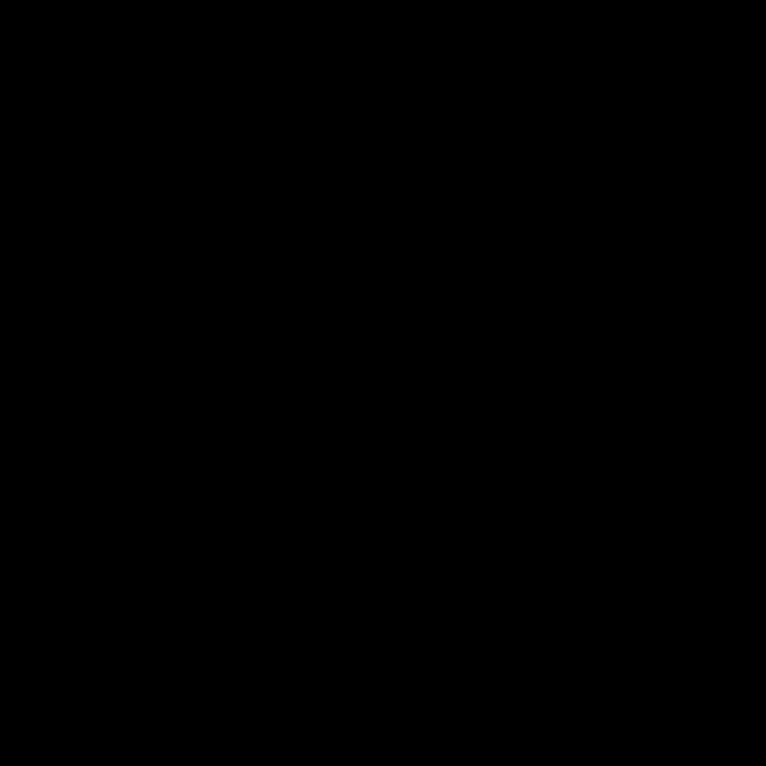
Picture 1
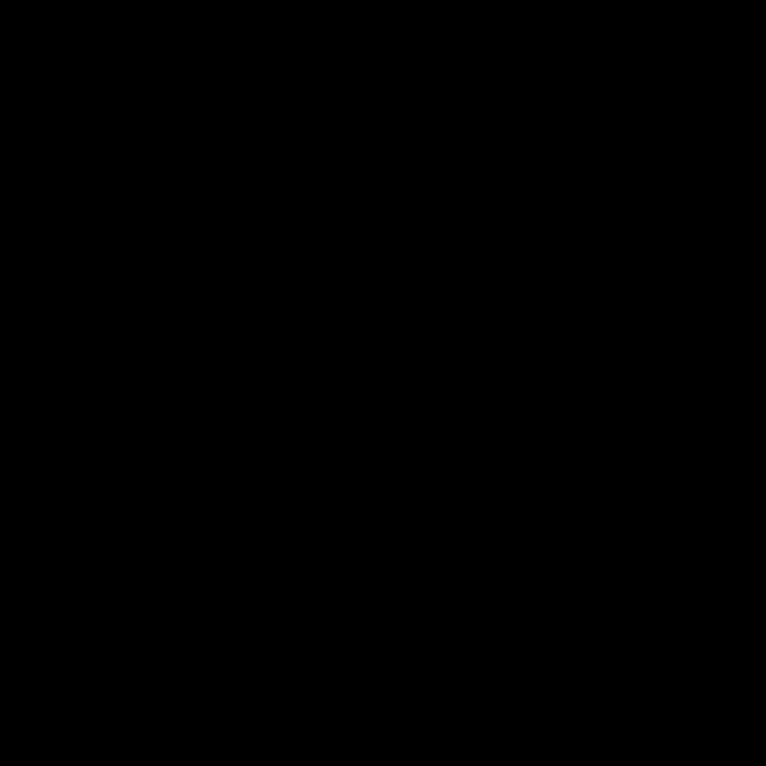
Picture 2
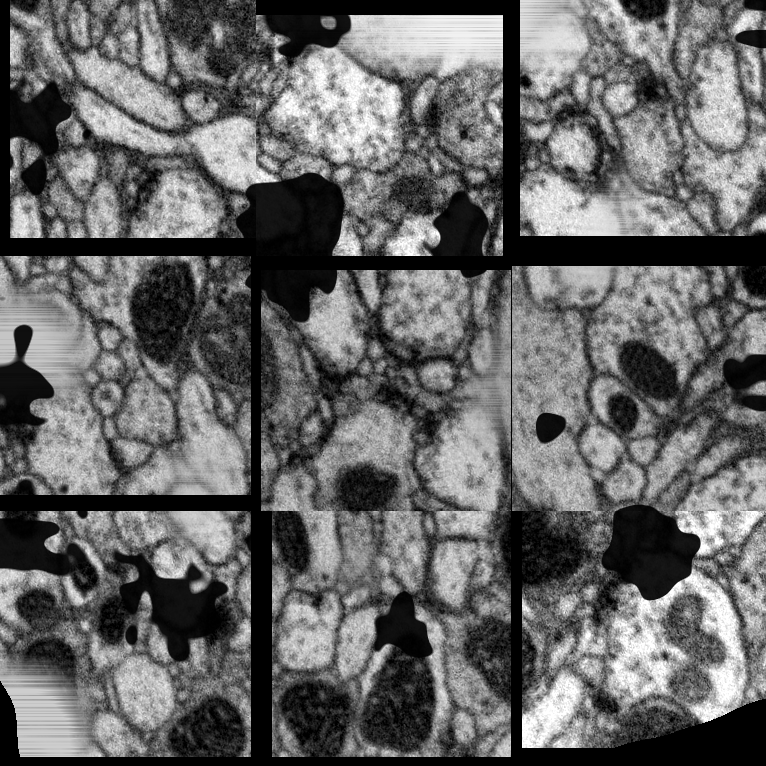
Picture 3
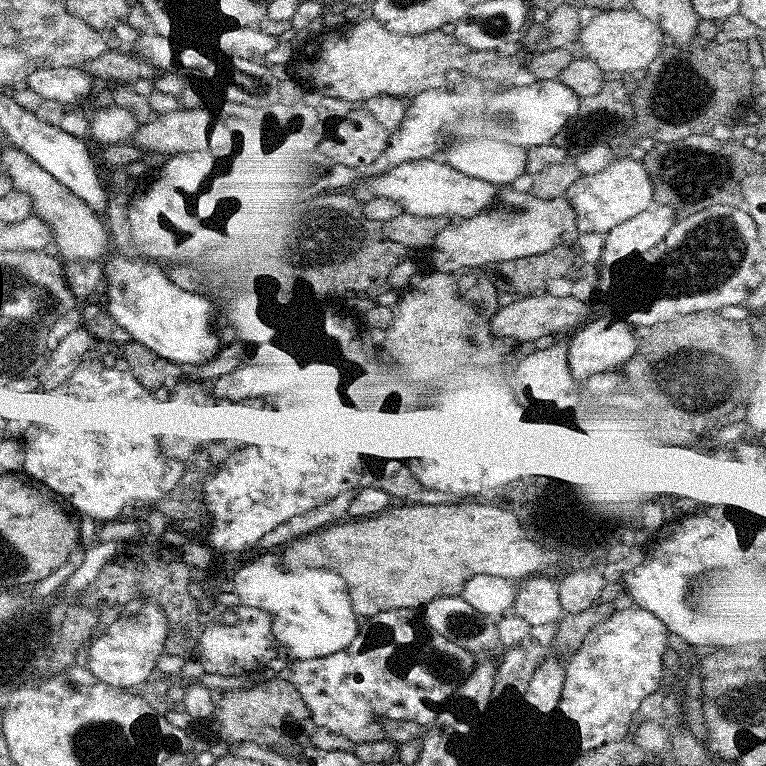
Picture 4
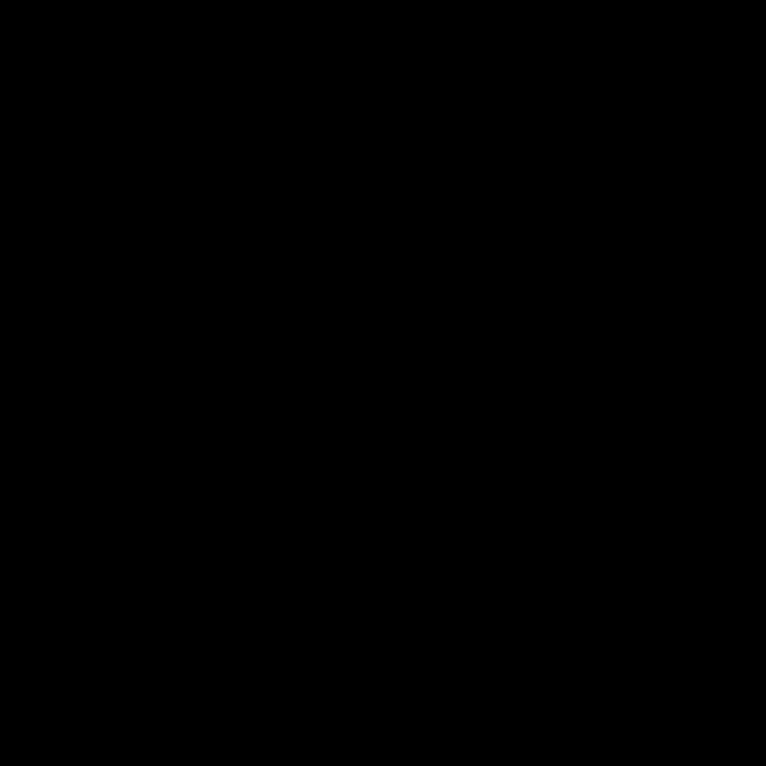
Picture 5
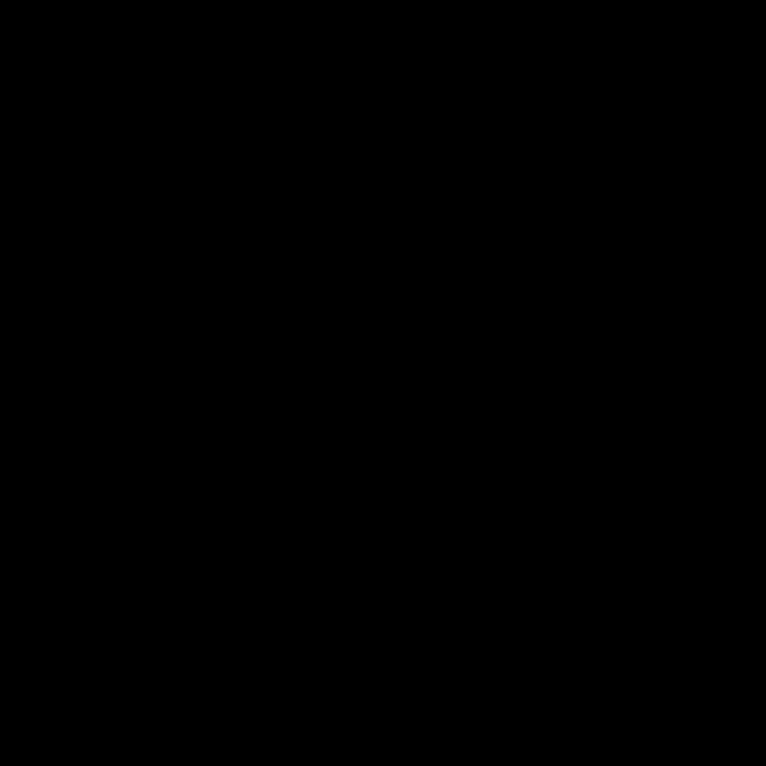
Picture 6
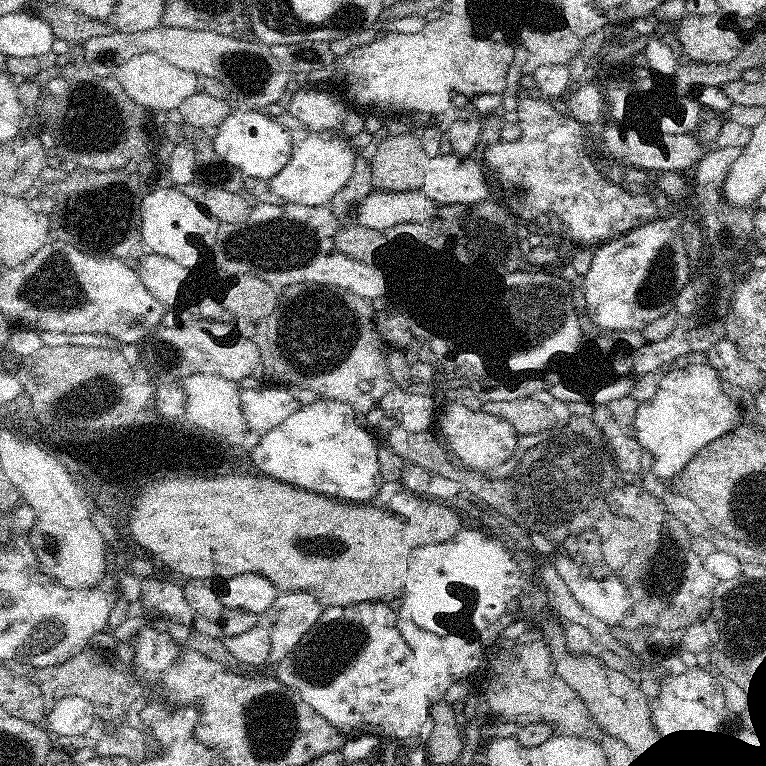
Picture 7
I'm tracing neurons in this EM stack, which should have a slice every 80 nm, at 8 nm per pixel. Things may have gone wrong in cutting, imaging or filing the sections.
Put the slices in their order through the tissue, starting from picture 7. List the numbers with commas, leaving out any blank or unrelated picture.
7, 3, 4

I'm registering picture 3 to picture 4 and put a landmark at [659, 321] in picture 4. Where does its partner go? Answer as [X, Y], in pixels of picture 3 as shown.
[446, 645]

